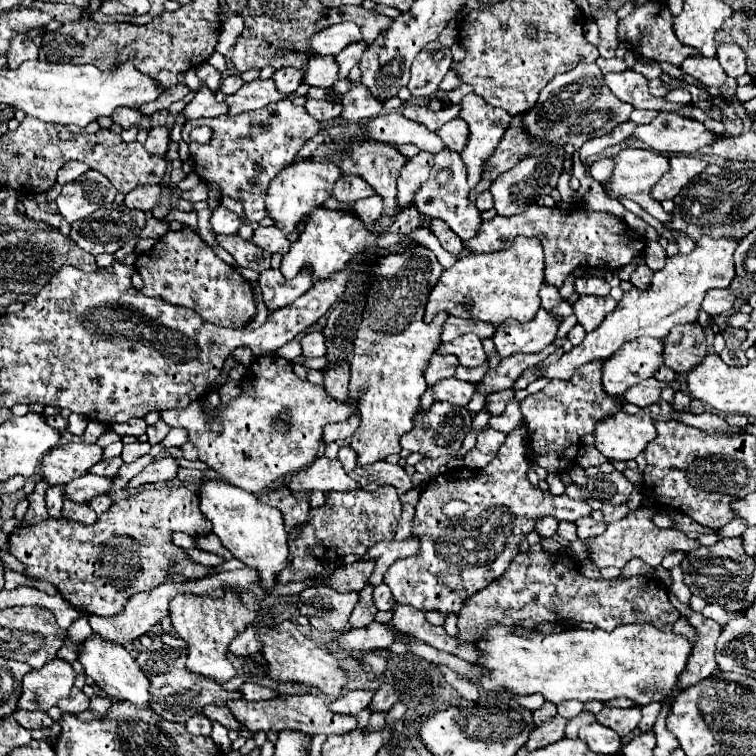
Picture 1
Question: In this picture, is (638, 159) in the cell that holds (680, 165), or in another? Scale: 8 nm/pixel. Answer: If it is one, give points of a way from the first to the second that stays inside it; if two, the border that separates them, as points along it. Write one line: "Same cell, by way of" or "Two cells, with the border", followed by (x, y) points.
Two cells, with the border (661, 203), (654, 200), (650, 192), (654, 184), (670, 169), (668, 156)

